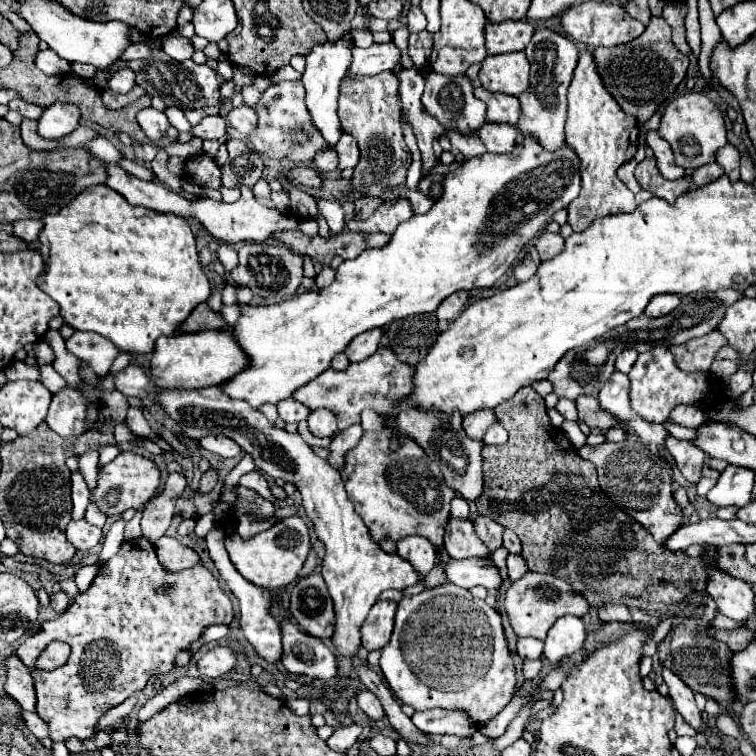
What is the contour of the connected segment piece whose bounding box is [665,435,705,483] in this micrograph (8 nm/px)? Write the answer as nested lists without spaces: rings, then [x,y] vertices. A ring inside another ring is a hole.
[[[671,435],[667,437],[665,447],[673,455],[673,459],[675,459],[679,471],[683,473],[683,477],[691,483],[697,483],[701,479],[701,471],[703,471],[703,463],[705,463],[703,451],[699,451],[691,441],[671,439]]]

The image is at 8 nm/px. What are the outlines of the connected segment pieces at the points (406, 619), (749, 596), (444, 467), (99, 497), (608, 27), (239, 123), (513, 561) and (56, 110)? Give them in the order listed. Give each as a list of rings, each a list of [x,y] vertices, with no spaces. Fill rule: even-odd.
[[[453,583],[421,591],[419,595],[403,597],[399,601],[395,629],[391,641],[381,649],[379,667],[401,703],[411,705],[415,711],[433,707],[465,709],[473,723],[487,723],[511,701],[515,693],[515,667],[503,635],[499,611],[489,607],[483,599],[471,597],[467,589],[455,587]]]
[[[711,567],[707,579],[707,593],[715,599],[717,609],[739,625],[753,617],[755,593],[751,591],[749,583],[743,583],[741,579],[735,579]]]
[[[401,411],[397,427],[401,435],[417,441],[427,451],[427,455],[431,455],[439,463],[447,485],[451,485],[467,501],[475,501],[483,491],[481,451],[485,443],[477,439],[467,439],[461,421],[463,417],[459,415],[459,411],[453,411],[453,415],[431,415],[431,411]]]
[[[121,451],[109,465],[105,465],[99,471],[97,489],[93,497],[103,513],[121,515],[125,509],[139,509],[147,505],[157,495],[159,483],[161,483],[161,471],[155,465],[155,461],[133,451]]]
[[[583,1],[575,7],[569,7],[567,11],[563,11],[559,21],[561,21],[563,31],[573,41],[579,41],[579,43],[583,43],[591,49],[595,49],[595,47],[615,47],[615,45],[621,45],[621,43],[629,43],[645,31],[645,25],[631,19],[631,15],[627,15],[621,5],[603,3],[603,1]]]
[[[231,107],[231,111],[227,113],[227,123],[237,131],[237,133],[251,133],[255,127],[255,111],[251,107]]]
[[[509,555],[507,557],[507,571],[509,571],[509,579],[511,581],[519,579],[521,575],[525,575],[527,573],[527,565],[525,565],[523,557],[521,555]]]
[[[71,103],[47,107],[39,119],[39,135],[45,139],[63,139],[79,127],[79,109]]]

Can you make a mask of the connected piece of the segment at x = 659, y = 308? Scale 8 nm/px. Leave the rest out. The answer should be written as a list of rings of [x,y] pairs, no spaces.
[[[655,295],[649,305],[647,305],[647,311],[645,315],[647,317],[663,317],[667,313],[671,313],[675,307],[679,305],[679,295]]]

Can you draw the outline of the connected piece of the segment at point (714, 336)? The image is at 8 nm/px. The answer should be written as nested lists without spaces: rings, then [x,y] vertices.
[[[711,331],[699,339],[691,339],[683,345],[671,345],[671,353],[675,355],[675,363],[679,365],[679,369],[683,371],[709,371],[717,351],[727,345],[725,337],[719,331]]]

